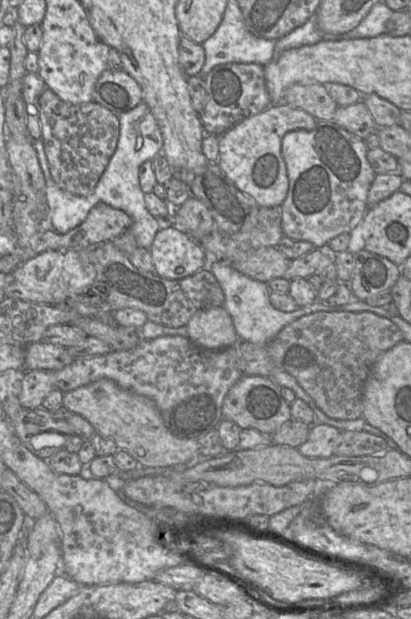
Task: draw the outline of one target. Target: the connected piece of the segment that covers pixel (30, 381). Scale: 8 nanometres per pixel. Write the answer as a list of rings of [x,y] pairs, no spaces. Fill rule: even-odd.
[[[26,370],[22,380],[19,402],[23,408],[41,407],[46,396],[55,389],[55,370]]]

